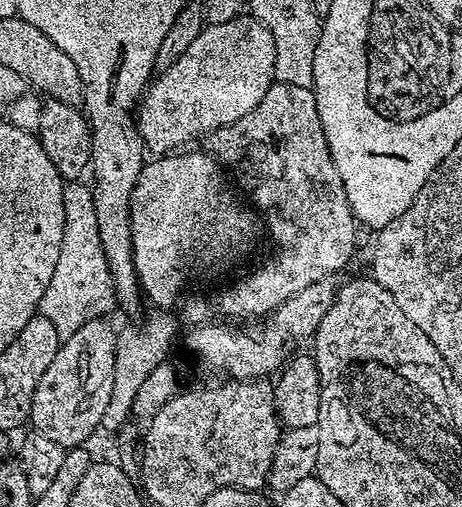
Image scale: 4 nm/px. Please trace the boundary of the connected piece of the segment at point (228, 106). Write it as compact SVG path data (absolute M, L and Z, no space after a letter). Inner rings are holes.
M241 17L205 26L186 53L143 96L138 122L145 148L153 156L163 157L236 123L266 97L275 73L274 37L257 19Z

